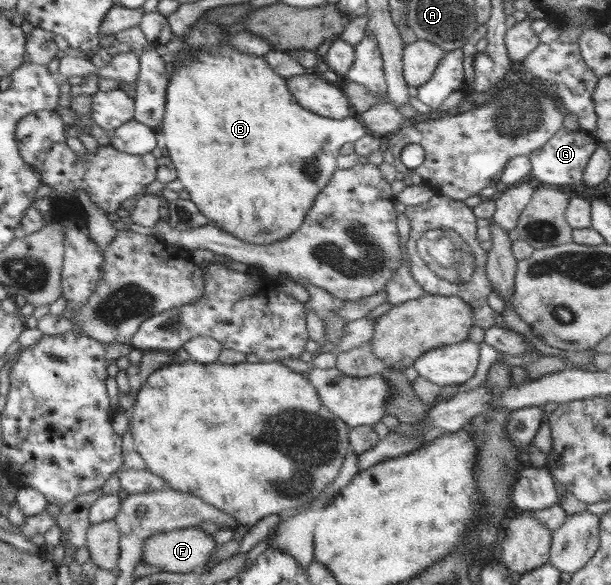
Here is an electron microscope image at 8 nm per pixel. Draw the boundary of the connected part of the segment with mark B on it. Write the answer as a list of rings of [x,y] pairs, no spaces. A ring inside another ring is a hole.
[[[198,20],[183,36],[185,42],[179,51],[183,62],[168,76],[165,116],[159,128],[165,136],[165,154],[172,160],[188,199],[211,224],[246,244],[279,243],[303,224],[315,196],[338,169],[341,146],[369,132],[355,118],[325,118],[299,106],[289,93],[287,80],[271,70],[264,56],[233,50],[221,28]]]

